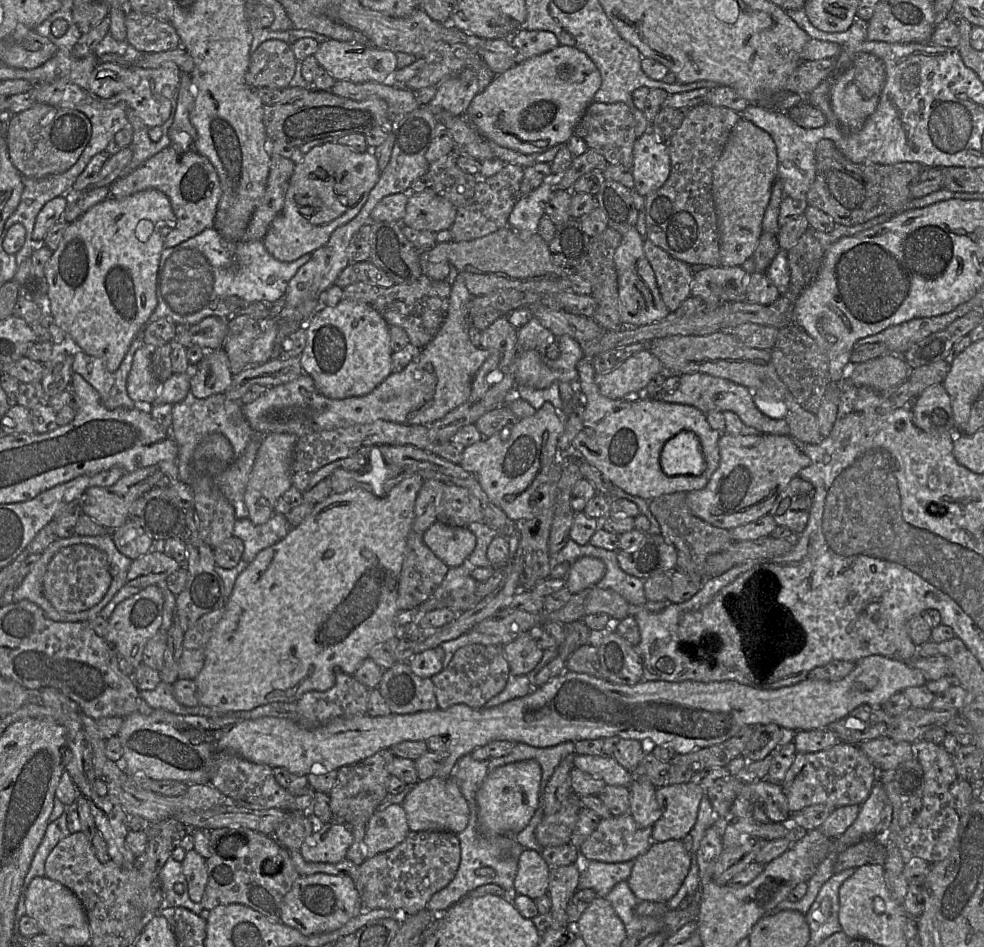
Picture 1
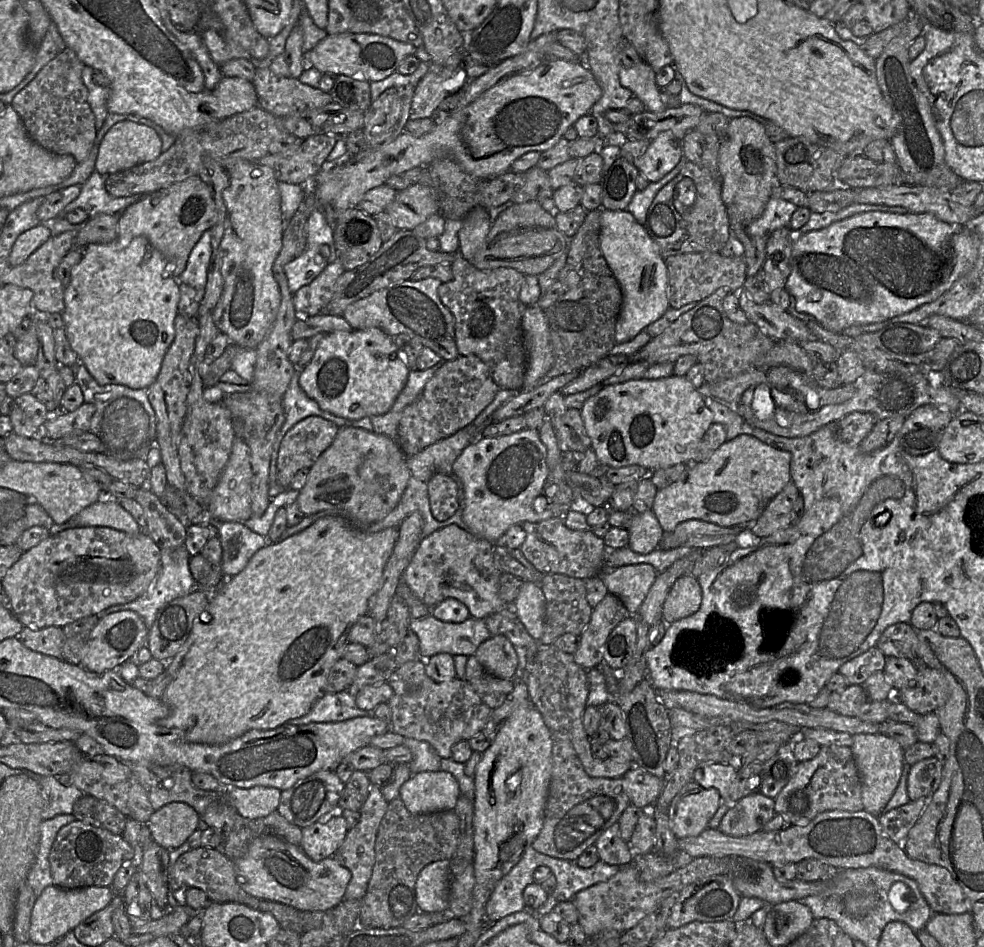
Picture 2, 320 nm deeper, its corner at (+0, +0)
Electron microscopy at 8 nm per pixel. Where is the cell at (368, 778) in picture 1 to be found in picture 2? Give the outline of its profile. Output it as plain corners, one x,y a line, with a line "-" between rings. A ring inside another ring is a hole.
371,785
369,795
362,805
359,822
349,828
345,839
333,855
333,857
344,867
350,870
351,879
347,885
344,899
360,899
364,897
370,881
375,862
375,844
378,829
382,818
388,809
388,802
384,798
381,789
376,785

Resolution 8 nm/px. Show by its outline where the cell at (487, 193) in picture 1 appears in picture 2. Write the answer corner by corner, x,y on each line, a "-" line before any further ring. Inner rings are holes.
459,252
451,263
452,280
441,283
438,296
454,317
454,332
460,355
475,355
488,367
501,389
520,389
526,369
522,316
527,306
520,301
524,274
512,268
479,270

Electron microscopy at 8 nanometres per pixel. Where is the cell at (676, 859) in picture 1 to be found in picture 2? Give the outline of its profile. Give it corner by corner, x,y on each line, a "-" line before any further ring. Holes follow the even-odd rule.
758,792
732,803
717,830
733,837
746,837
762,830
776,814
773,798

